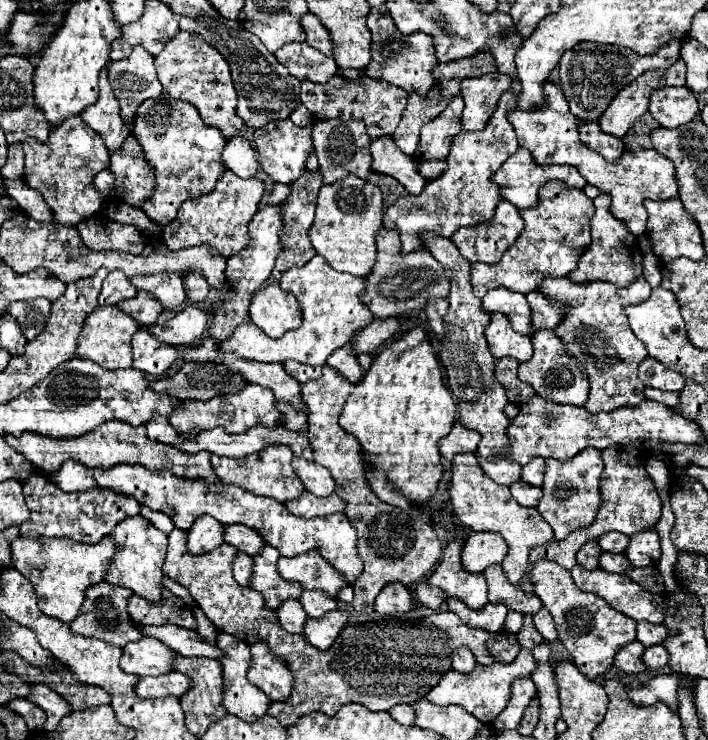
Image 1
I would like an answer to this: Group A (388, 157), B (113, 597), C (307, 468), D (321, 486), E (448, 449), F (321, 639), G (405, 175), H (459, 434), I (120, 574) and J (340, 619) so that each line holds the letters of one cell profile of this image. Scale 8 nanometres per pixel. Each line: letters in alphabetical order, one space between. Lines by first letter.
A G
B
C D
E H
F J
I

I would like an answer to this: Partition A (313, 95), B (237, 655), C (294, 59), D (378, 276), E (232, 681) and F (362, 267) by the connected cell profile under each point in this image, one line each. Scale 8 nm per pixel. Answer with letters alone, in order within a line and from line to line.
A
B E
C
D
F

